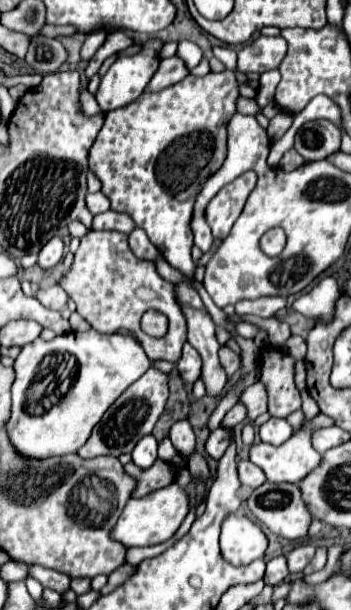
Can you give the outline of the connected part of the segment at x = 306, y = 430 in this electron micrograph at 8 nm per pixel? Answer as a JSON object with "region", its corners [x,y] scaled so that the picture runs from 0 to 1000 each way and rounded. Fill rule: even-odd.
{"region":[[[906,677],[883,690],[872,690],[866,700],[849,703],[815,726],[803,726],[792,733],[786,730],[758,730],[758,726],[718,730],[712,733],[712,752],[718,752],[718,759],[729,759],[758,775],[758,785],[775,789],[775,792],[809,792],[809,789],[821,789],[821,792],[855,792],[917,756],[915,744],[889,731],[886,713],[895,707],[906,707],[906,700],[923,700],[923,697],[952,697],[952,690],[940,684]]]}

